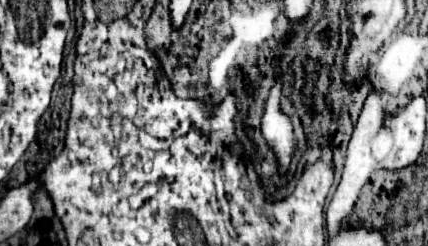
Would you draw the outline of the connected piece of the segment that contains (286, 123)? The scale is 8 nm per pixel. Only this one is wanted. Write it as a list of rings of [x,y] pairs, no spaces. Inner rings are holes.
[[[275,84],[267,104],[265,104],[265,114],[261,120],[261,132],[267,144],[273,148],[281,170],[285,172],[289,166],[289,160],[293,156],[293,126],[289,116],[285,116],[279,110],[279,98],[281,98],[281,84]]]

